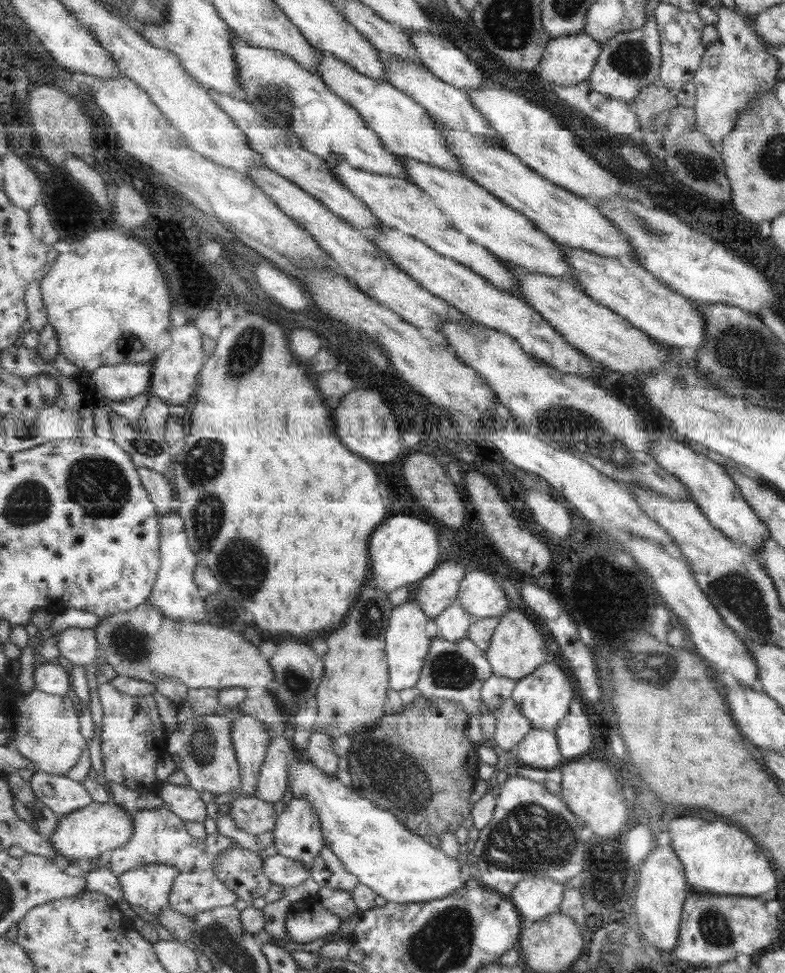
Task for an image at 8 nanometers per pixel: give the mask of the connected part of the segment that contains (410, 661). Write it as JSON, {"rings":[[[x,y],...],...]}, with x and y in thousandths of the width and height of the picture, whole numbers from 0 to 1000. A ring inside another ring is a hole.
{"rings":[[[531,619],[513,620],[501,627],[496,647],[490,654],[498,698],[497,707],[506,711],[518,707],[529,709],[535,701],[540,682],[553,660],[553,656],[544,652],[544,641],[546,641],[546,632],[536,626],[536,622]]]}

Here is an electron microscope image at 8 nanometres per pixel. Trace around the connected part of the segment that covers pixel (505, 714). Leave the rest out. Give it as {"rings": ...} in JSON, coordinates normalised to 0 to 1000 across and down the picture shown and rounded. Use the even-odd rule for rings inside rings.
{"rings":[[[652,715],[631,730],[631,734],[633,738],[633,750],[628,761],[631,769],[643,772],[656,771],[680,749],[676,740],[668,736],[662,724],[656,721]]]}

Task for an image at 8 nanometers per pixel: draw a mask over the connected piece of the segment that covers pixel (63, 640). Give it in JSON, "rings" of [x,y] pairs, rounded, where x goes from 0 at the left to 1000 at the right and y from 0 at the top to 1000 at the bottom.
{"rings":[[[85,645],[73,651],[78,677],[89,683],[111,684],[129,676],[121,646]]]}

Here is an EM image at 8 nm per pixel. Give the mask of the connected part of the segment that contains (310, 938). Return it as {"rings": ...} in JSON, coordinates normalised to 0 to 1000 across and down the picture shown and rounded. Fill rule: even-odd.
{"rings":[[[403,924],[378,926],[369,931],[366,943],[368,965],[377,969],[394,970],[406,964],[428,961],[437,945],[417,935]]]}

